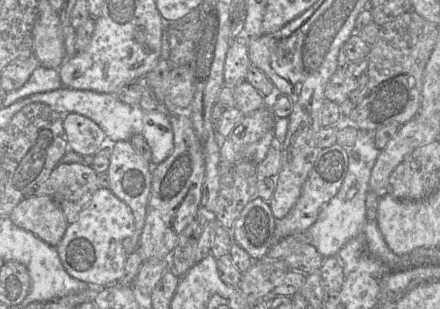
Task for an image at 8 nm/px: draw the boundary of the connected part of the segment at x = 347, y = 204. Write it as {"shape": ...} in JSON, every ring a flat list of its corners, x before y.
{"shape":[[360,130,355,144,348,152,348,168,338,193,322,208,317,220,307,230,309,244,325,258,338,256,340,249,352,238,362,234,367,222,366,193,372,168,380,153,371,131]]}

